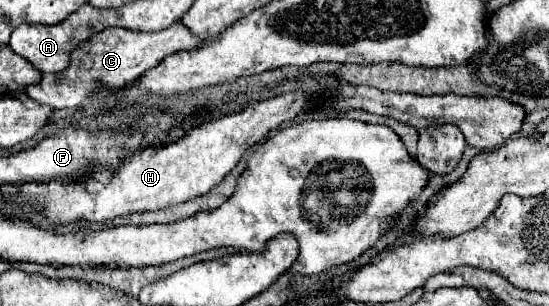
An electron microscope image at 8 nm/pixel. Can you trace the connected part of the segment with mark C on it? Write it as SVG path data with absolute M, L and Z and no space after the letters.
M175 22L171 28L161 32L129 32L125 28L105 28L103 32L97 32L91 40L81 44L77 50L73 50L71 64L61 74L43 74L43 80L35 86L29 86L25 94L39 102L49 104L55 110L77 110L85 104L85 100L95 92L95 86L105 88L123 88L127 84L133 84L139 80L147 70L155 68L165 56L181 50L193 50L199 46L201 40L193 36L181 22Z

